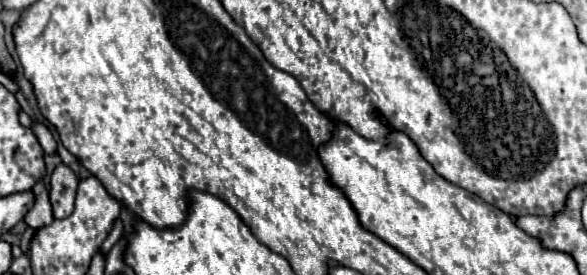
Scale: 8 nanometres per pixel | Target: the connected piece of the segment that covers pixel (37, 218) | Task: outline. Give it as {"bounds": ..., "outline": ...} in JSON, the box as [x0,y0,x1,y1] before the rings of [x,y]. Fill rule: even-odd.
{"bounds":[25,181,53,229],"outline":[[[37,181],[35,187],[31,189],[31,193],[35,193],[35,205],[31,205],[31,209],[27,211],[27,219],[25,219],[27,225],[33,229],[51,225],[53,213],[51,213],[51,203],[49,203],[49,193],[45,189],[45,183]]]}

